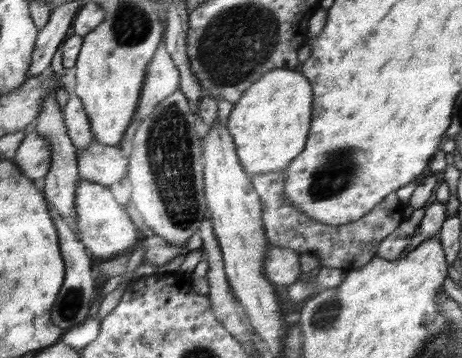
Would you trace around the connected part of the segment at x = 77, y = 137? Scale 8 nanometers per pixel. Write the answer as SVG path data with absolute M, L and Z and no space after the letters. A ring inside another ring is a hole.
M71 96L62 113L74 147L77 150L89 147L95 138L93 138L93 130L91 130L91 124L81 100L77 96Z

